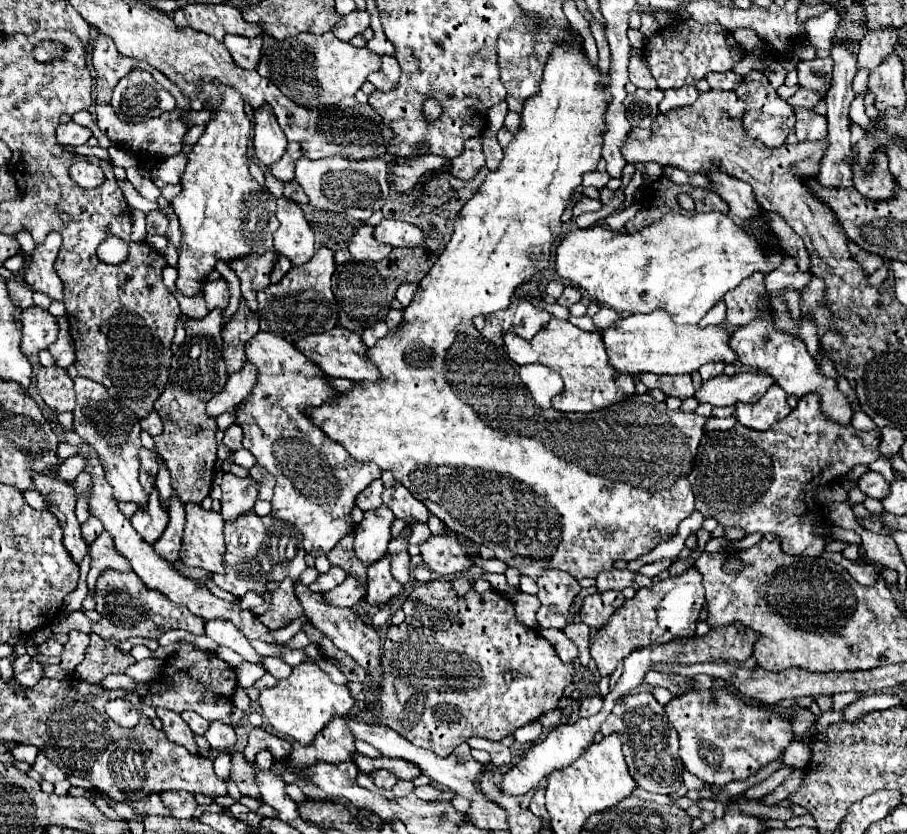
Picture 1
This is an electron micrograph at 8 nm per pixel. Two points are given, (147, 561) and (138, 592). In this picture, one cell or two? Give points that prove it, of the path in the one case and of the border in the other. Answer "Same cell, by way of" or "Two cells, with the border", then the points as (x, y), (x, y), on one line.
Two cells, with the border (130, 569), (133, 569), (133, 572), (147, 585), (147, 588), (162, 592), (169, 600), (172, 600), (172, 603), (182, 604), (190, 611)

